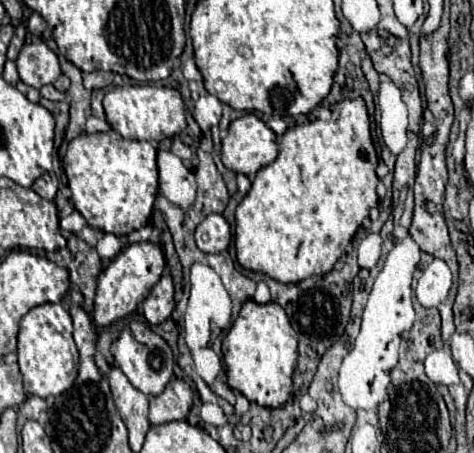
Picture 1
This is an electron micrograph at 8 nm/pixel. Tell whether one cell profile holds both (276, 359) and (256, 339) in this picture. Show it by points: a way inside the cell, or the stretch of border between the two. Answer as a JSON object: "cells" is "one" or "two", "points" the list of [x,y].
{"cells":"one","points":[[263,350]]}

